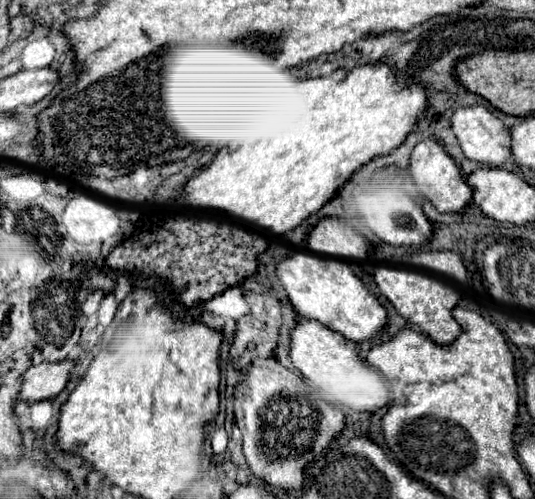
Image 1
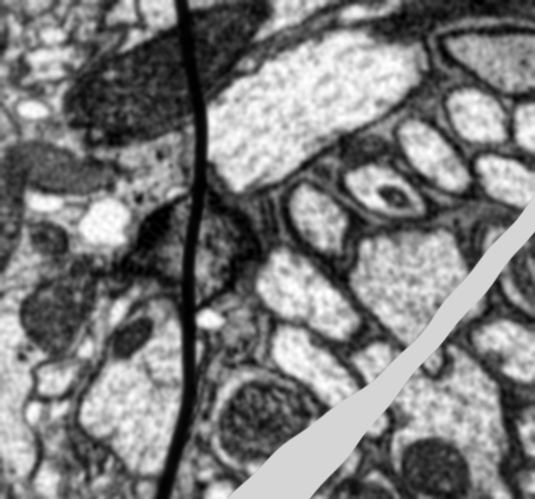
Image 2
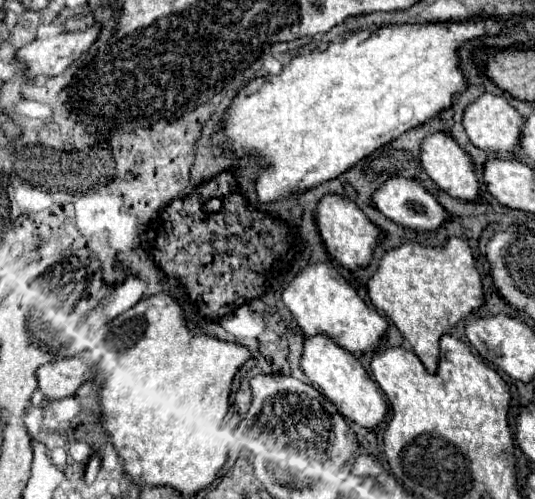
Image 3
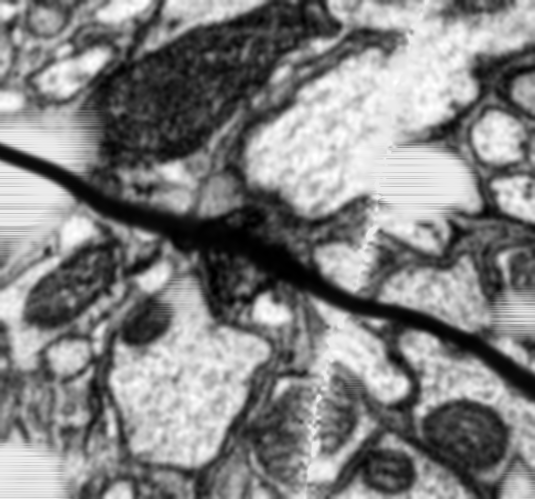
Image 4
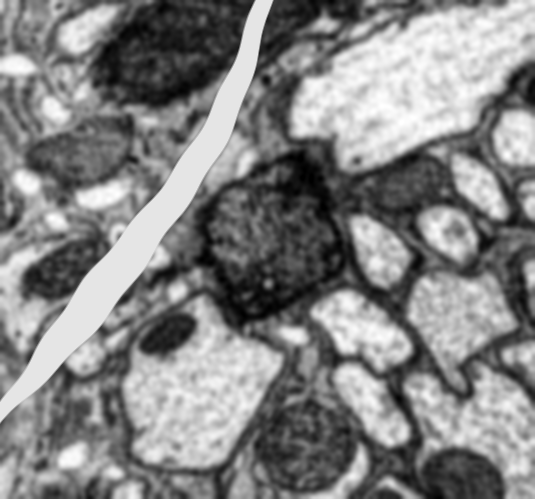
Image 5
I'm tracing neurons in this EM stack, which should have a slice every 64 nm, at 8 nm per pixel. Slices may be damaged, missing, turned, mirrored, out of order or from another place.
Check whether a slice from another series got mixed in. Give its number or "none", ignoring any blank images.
none

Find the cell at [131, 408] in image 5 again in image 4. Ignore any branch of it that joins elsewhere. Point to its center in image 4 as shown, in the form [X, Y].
[179, 379]

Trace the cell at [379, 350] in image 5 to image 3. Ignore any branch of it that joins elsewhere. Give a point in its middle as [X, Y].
[323, 302]

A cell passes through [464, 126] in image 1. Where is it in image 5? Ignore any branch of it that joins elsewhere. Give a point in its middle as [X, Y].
[521, 139]

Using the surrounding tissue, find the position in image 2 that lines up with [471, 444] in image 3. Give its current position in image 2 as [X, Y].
[476, 452]

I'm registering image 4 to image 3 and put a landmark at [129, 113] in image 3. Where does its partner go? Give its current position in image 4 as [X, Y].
[123, 157]

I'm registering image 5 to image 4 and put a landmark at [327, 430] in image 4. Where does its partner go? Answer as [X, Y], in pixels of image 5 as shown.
[327, 463]

